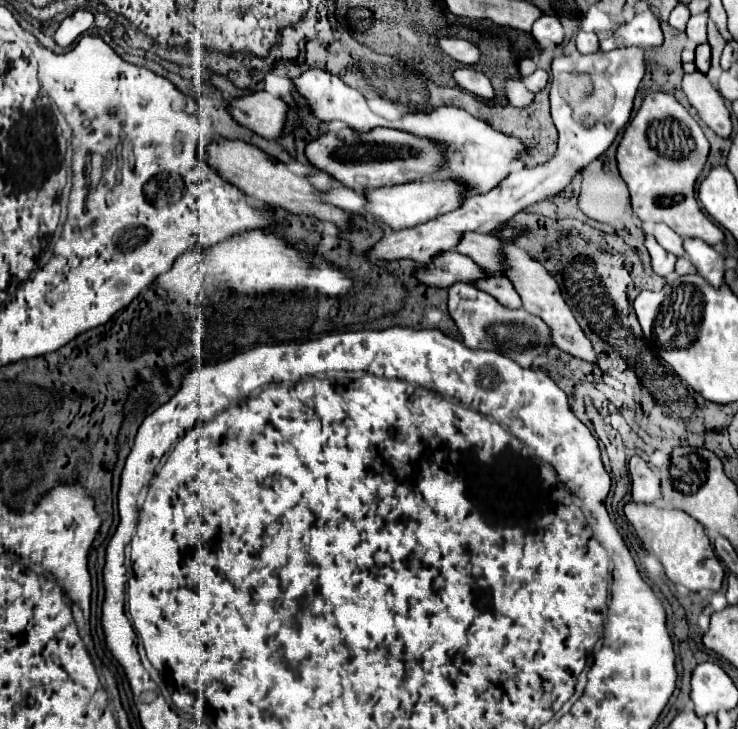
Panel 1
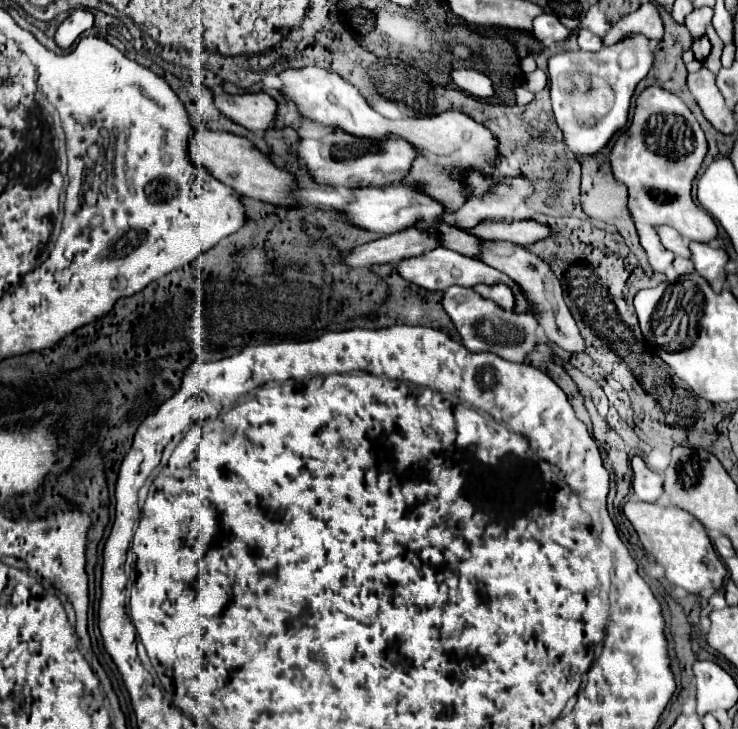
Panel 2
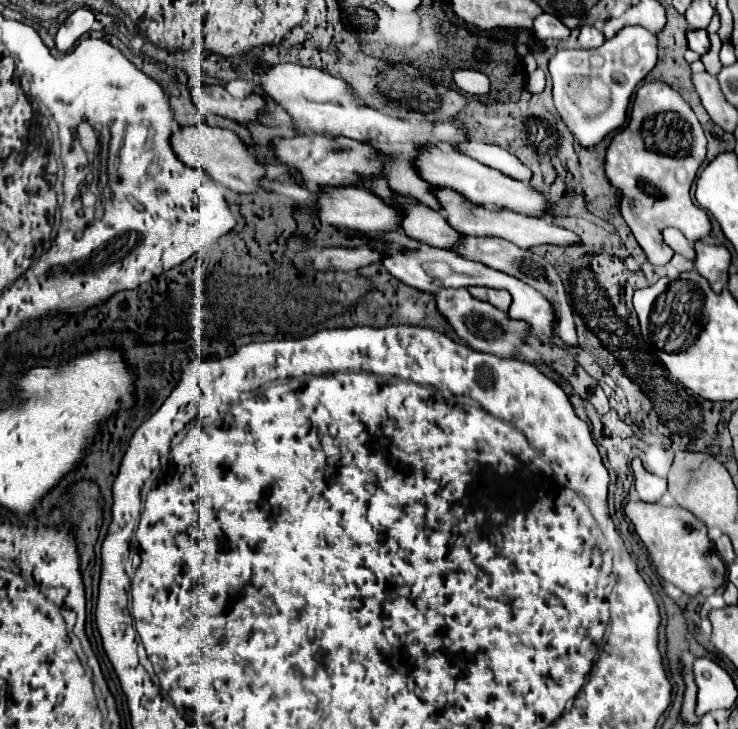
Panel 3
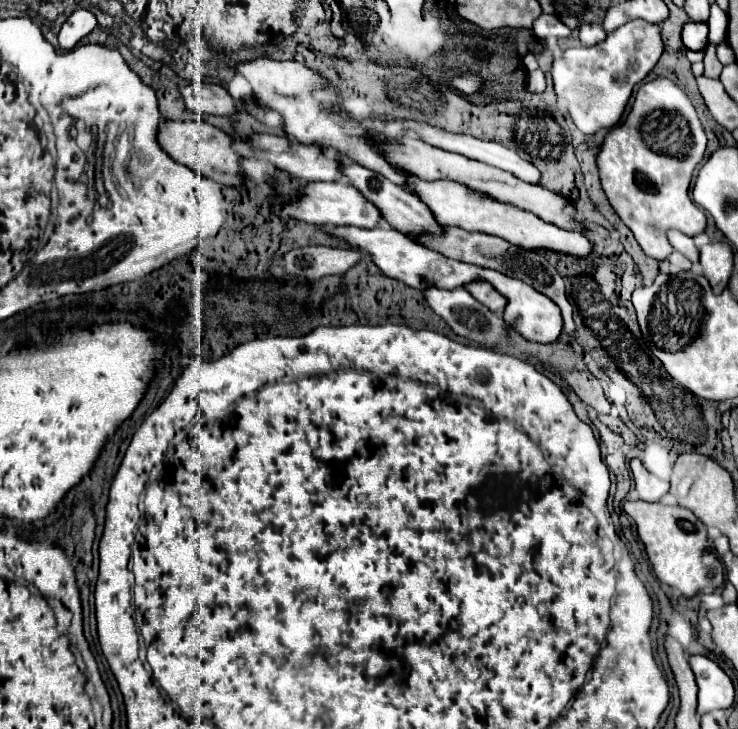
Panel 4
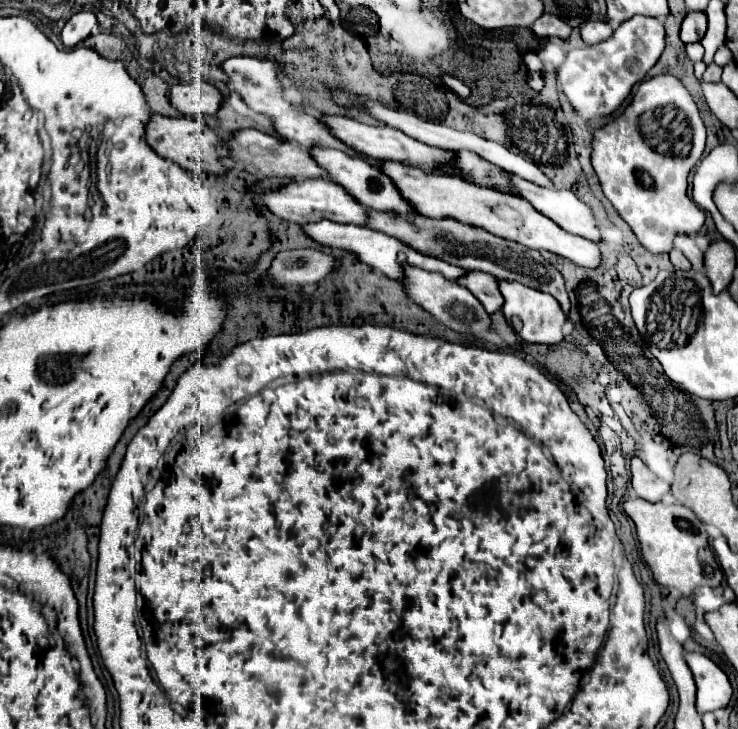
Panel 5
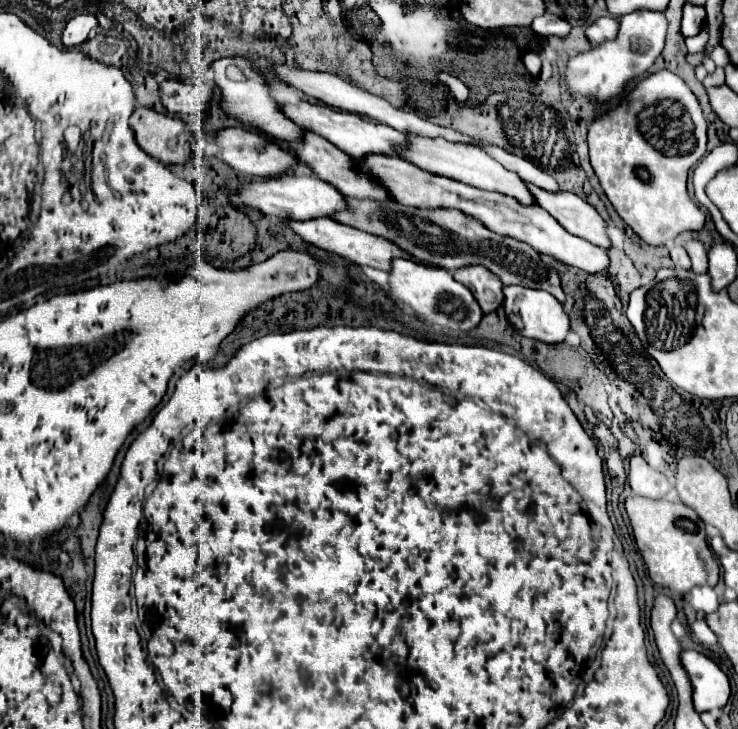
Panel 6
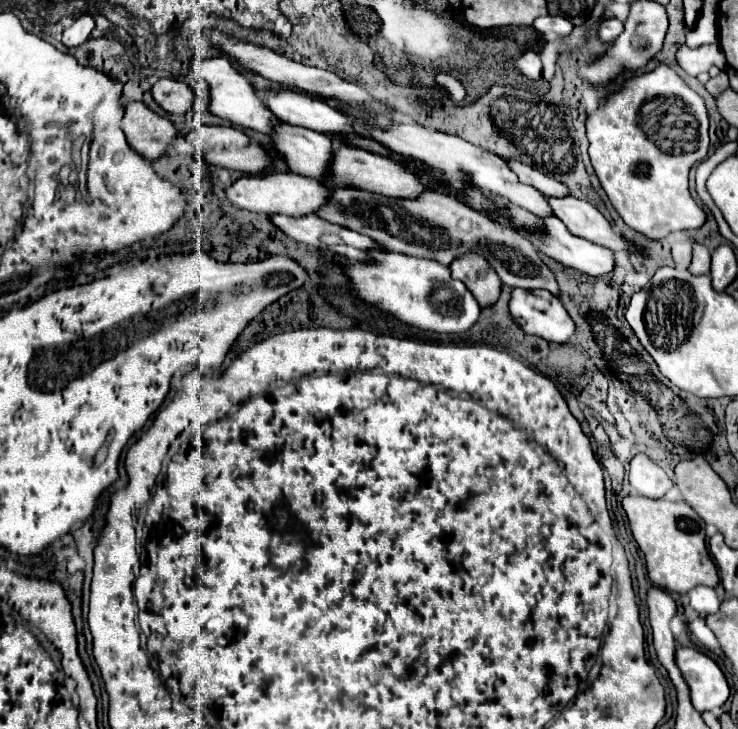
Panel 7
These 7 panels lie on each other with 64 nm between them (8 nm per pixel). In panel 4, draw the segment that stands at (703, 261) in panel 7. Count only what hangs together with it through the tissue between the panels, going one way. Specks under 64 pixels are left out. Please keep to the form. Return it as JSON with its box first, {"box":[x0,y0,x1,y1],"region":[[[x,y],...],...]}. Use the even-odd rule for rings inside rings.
{"box":[668,230,698,264],"region":[[[670,230],[668,232],[668,240],[674,246],[674,250],[682,252],[692,264],[698,264],[698,248],[694,246],[694,240],[692,238],[688,238],[686,234],[682,234],[678,230]]]}

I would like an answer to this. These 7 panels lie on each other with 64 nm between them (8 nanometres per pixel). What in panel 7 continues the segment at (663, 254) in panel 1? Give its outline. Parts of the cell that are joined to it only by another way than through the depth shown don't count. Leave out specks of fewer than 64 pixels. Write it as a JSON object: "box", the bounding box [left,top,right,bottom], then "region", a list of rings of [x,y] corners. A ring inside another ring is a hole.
{"box":[586,64,710,240],"region":[[[660,64],[652,72],[628,78],[620,90],[608,94],[604,104],[588,112],[586,130],[596,176],[612,206],[630,228],[652,240],[660,240],[674,230],[694,230],[704,224],[706,214],[688,190],[688,174],[698,160],[706,158],[710,146],[708,112],[704,100],[670,66]]]}

